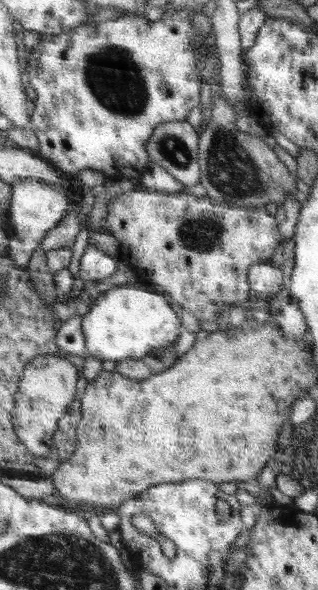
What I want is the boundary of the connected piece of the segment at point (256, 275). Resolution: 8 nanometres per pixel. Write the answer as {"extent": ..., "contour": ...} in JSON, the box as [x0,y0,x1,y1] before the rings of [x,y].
{"extent":[250,262,289,299],"contour":[[[271,262],[254,264],[250,267],[251,290],[260,298],[267,299],[277,294],[288,282],[289,277]]]}

